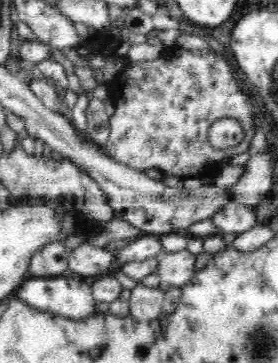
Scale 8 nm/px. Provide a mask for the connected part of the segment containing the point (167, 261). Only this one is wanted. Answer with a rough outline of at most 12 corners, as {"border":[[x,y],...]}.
{"border":[[162,253],[162,284],[183,288],[196,274],[196,255]]}

